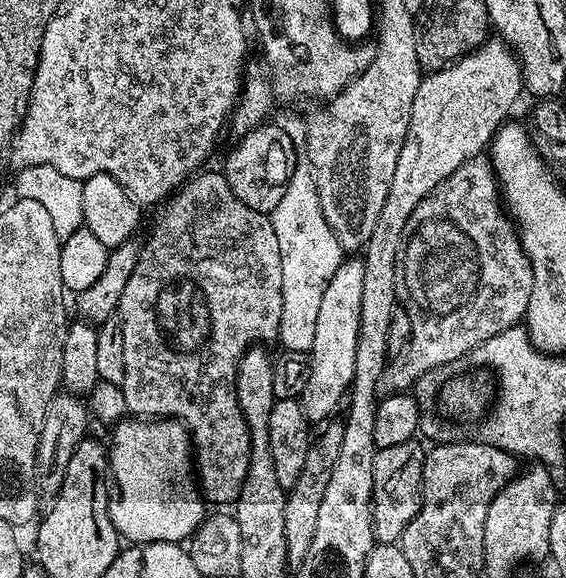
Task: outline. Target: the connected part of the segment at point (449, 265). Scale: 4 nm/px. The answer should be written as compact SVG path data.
M482 156L468 160L448 180L441 182L436 189L424 196L420 204L416 204L416 212L408 216L408 224L404 224L404 236L402 237L402 251L398 254L398 263L396 264L396 288L398 289L398 300L401 309L405 310L410 321L410 341L406 343L403 362L387 361L384 372L382 373L382 386L390 392L409 391L417 381L425 374L438 372L441 366L446 366L449 362L458 362L462 357L464 359L492 336L504 332L509 326L517 326L525 319L526 313L522 311L522 306L528 308L526 294L531 295L533 289L533 268L525 252L522 250L522 244L519 242L519 231L510 215L504 209L503 200L499 193L499 183L495 174L482 174Z

